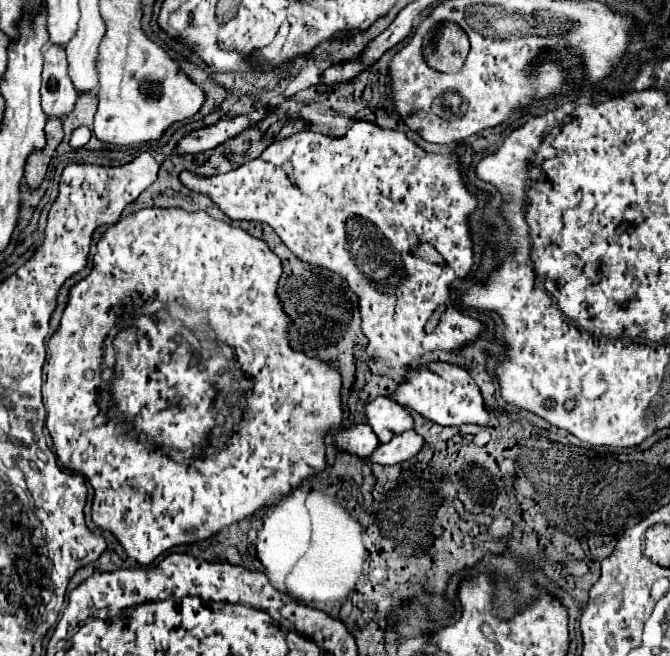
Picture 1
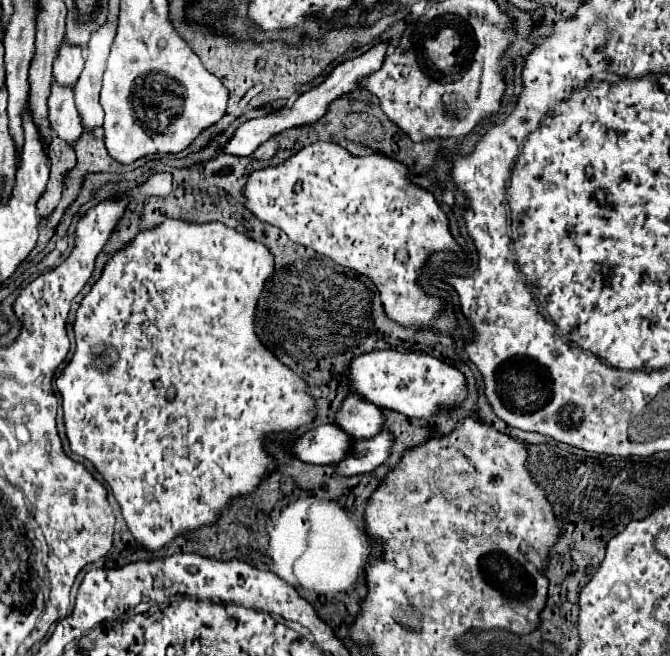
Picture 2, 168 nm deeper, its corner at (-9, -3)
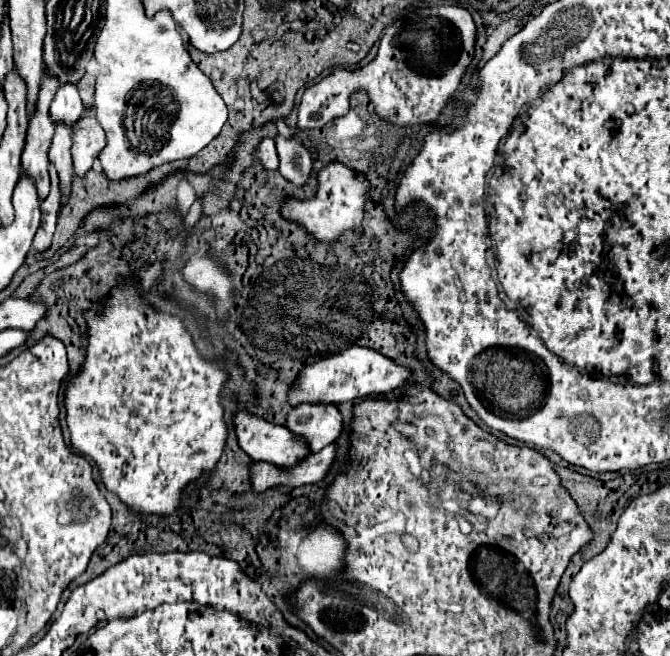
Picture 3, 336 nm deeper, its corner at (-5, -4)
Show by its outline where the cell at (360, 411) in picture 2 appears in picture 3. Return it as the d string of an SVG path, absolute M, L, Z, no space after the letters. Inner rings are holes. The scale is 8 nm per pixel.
M301 404L289 410L285 428L307 442L309 452L317 452L335 442L341 434L343 418L333 404Z

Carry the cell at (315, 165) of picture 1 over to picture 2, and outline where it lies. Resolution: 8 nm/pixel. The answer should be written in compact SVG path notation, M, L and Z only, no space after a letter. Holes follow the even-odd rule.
M315 141L279 165L253 171L243 187L243 197L247 201L247 211L259 221L283 229L293 243L311 247L319 255L333 259L337 265L367 275L379 289L385 315L401 327L427 331L433 321L445 313L445 299L427 295L419 285L419 275L435 251L453 251L463 261L465 253L451 235L449 219L441 211L435 195L413 183L405 163L379 151L369 157L355 157L337 143Z

